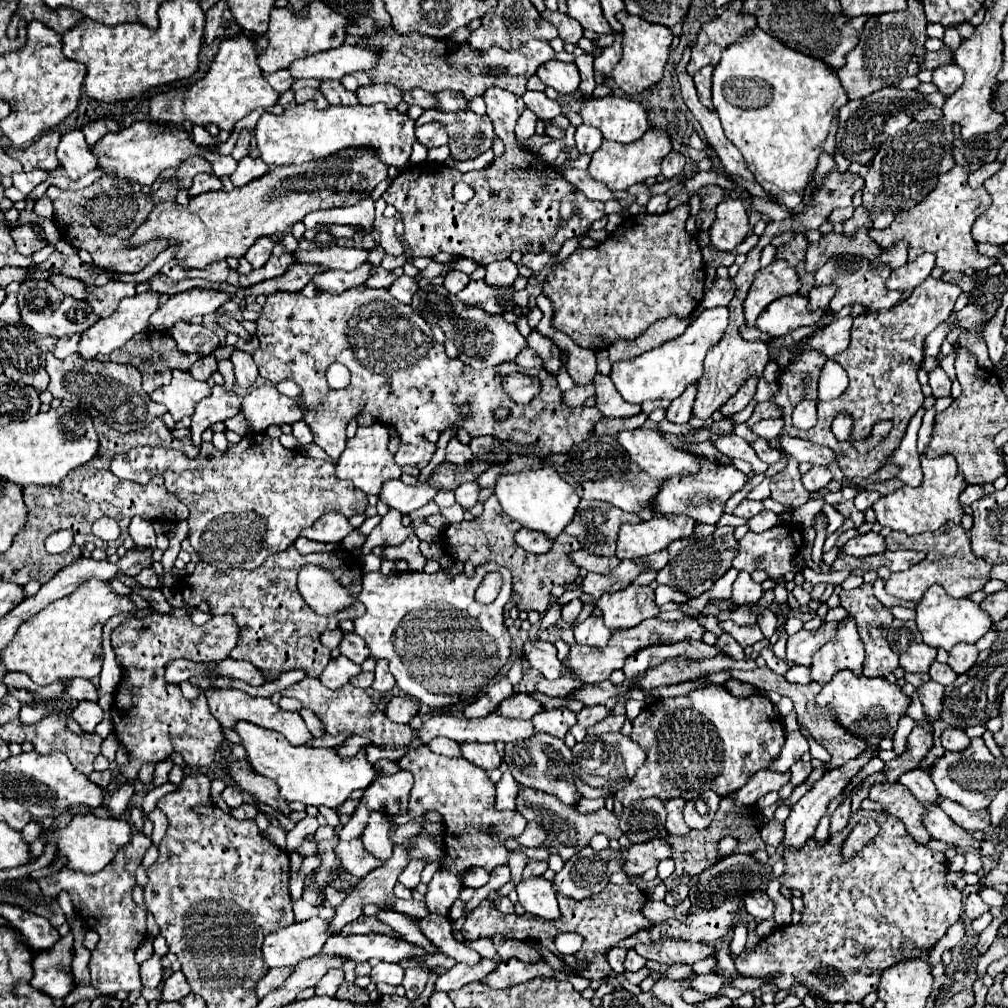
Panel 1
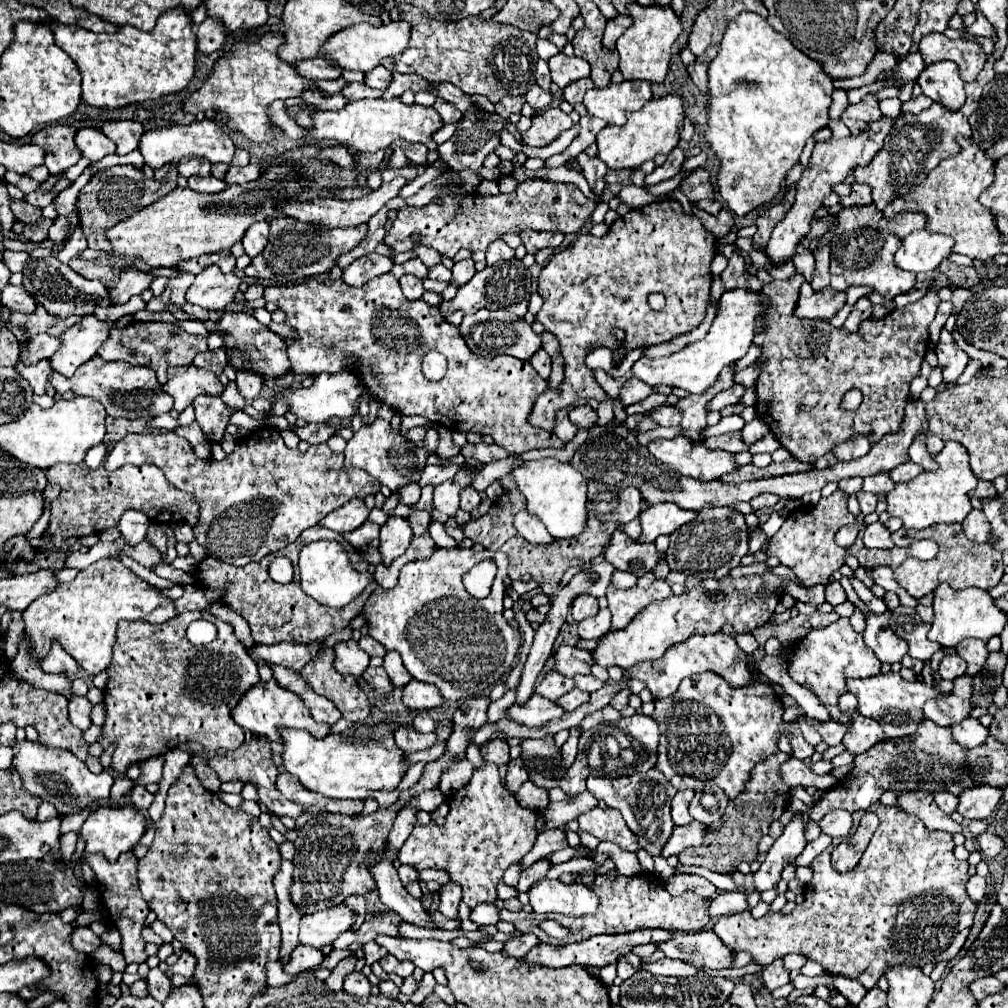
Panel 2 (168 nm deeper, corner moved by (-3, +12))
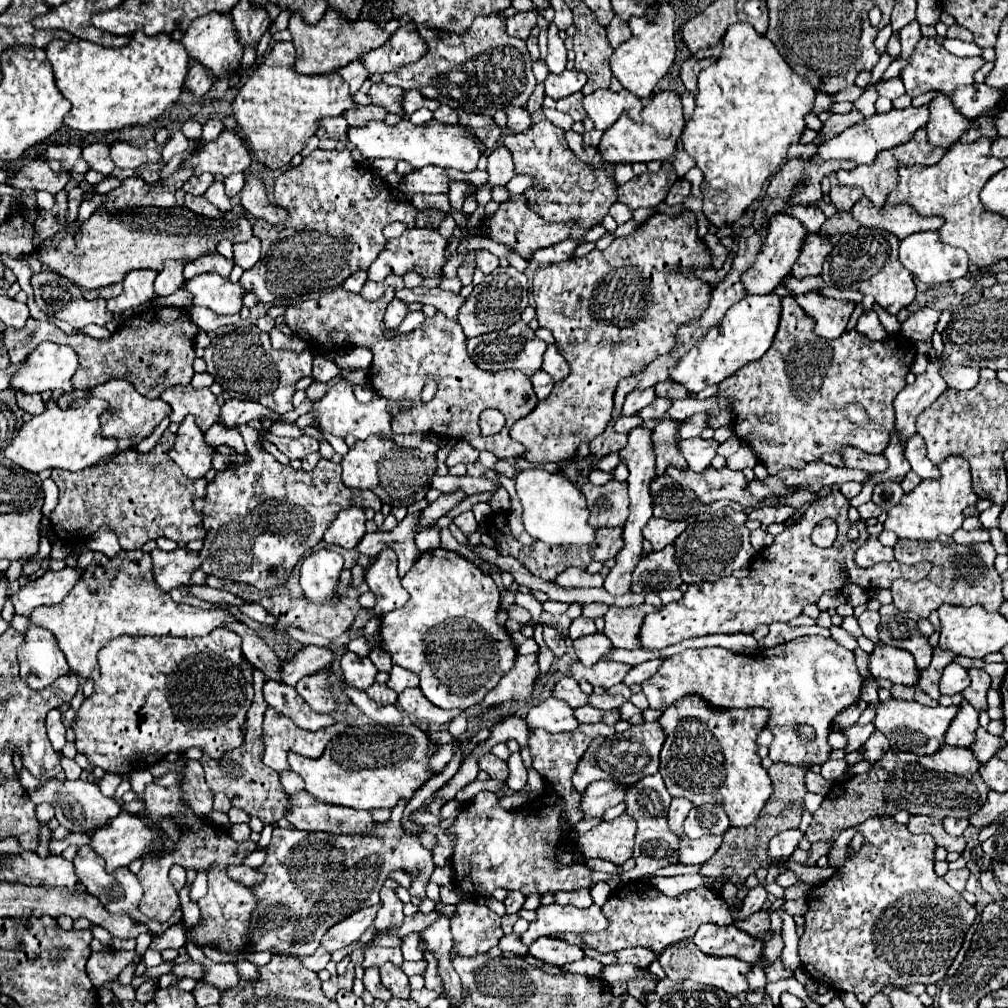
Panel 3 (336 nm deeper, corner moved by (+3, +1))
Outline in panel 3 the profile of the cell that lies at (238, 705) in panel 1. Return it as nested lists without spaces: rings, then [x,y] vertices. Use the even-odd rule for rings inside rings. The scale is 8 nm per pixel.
[[[268,709],[266,715],[264,715],[264,745],[266,745],[266,751],[264,751],[264,765],[268,765],[270,769],[274,769],[276,773],[284,773],[284,771],[290,771],[290,765],[286,761],[288,753],[294,751],[302,757],[310,757],[310,759],[318,759],[322,753],[324,753],[324,747],[328,745],[328,741],[336,735],[344,731],[344,723],[334,723],[330,727],[322,727],[318,731],[306,731],[306,729],[300,729],[294,725],[294,721],[290,721],[288,717],[282,717],[280,713],[276,713],[274,709]]]

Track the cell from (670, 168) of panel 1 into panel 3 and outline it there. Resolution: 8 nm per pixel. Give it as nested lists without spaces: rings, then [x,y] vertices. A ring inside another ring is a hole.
[[[664,161],[658,173],[642,173],[618,187],[618,201],[626,203],[632,211],[640,207],[654,207],[664,201],[670,185],[678,179],[670,161]]]

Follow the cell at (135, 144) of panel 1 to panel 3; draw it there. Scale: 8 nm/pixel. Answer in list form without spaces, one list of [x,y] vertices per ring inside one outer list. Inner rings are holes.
[[[222,131],[218,139],[206,143],[200,151],[190,155],[184,167],[192,167],[194,175],[222,173],[224,177],[232,173],[244,173],[252,163],[252,153],[246,141],[236,131]]]

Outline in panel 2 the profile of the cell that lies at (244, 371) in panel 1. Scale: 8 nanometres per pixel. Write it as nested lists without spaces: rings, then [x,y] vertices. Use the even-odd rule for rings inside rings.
[[[238,370],[238,378],[236,378],[236,384],[238,384],[238,390],[244,398],[256,398],[260,388],[262,388],[262,378],[260,374],[248,374],[248,370]]]

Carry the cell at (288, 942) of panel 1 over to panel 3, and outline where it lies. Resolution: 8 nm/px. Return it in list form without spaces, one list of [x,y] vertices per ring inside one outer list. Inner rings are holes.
[[[372,905],[372,907],[360,909],[354,915],[342,919],[338,925],[330,927],[328,933],[322,939],[322,947],[332,953],[336,949],[342,949],[342,947],[348,947],[348,945],[360,941],[364,931],[372,925],[378,909],[380,909],[380,905]]]

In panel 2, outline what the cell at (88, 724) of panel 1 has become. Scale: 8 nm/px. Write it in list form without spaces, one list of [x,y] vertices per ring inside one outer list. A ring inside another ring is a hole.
[[[72,696],[68,704],[68,718],[74,726],[80,730],[88,730],[92,726],[90,722],[90,712],[92,712],[92,702],[86,696]]]

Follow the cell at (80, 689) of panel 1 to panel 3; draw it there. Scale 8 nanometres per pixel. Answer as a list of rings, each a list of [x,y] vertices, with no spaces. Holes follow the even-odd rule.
[[[28,623],[24,639],[24,647],[18,649],[18,663],[20,663],[20,677],[32,687],[32,689],[44,689],[52,685],[58,677],[62,677],[68,671],[68,663],[64,659],[64,653],[60,651],[58,643],[54,641],[54,635],[34,623]]]

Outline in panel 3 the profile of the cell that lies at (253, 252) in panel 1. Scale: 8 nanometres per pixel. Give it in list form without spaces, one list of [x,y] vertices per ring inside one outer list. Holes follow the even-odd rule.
[[[252,237],[246,243],[234,245],[234,263],[240,265],[242,269],[252,269],[258,259],[260,259],[260,239],[258,237]]]

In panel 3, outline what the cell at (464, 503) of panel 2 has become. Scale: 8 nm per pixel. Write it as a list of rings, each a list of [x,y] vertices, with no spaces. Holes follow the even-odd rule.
[[[472,511],[460,513],[458,517],[454,517],[454,523],[458,525],[458,529],[460,529],[466,537],[478,529],[478,523],[476,523],[476,519],[474,519],[474,513],[472,513]]]

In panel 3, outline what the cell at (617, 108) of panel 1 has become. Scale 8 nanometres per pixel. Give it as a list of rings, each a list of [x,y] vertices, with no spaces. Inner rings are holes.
[[[596,89],[594,93],[584,97],[584,109],[588,117],[594,121],[596,129],[606,131],[610,125],[616,123],[616,119],[622,115],[622,111],[628,111],[628,115],[638,123],[642,101],[632,95],[630,91],[622,89],[618,93],[610,89]]]

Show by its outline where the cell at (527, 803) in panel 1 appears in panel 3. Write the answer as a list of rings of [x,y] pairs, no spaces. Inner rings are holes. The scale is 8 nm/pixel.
[[[630,815],[604,821],[592,831],[578,837],[578,847],[586,859],[604,859],[622,865],[632,857],[636,825]]]

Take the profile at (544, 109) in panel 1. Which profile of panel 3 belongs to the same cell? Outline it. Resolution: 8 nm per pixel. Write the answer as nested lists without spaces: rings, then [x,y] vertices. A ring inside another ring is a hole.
[[[508,107],[506,111],[506,117],[508,117],[508,129],[510,131],[526,131],[530,125],[532,125],[532,117],[526,109],[522,107]]]

